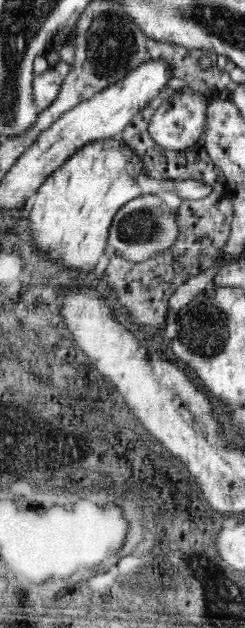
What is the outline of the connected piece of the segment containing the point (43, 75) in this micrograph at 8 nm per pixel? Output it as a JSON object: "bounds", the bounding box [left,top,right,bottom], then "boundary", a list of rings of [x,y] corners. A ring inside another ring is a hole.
{"bounds":[33,61,71,111],"boundary":[[[64,61],[57,62],[51,69],[44,72],[34,72],[33,92],[35,92],[37,111],[43,111],[51,102],[57,101],[61,93],[63,78],[70,72],[71,64]]]}

